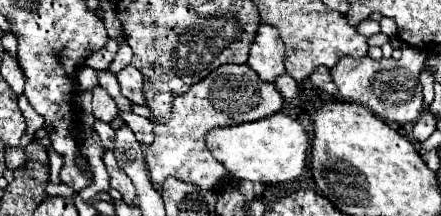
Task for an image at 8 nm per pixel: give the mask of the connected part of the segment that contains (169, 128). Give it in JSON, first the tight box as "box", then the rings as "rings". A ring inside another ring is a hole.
{"box":[146,64,284,190],"rings":[[[224,64],[216,68],[204,80],[196,82],[184,96],[176,96],[170,120],[166,124],[154,126],[154,142],[146,150],[146,164],[152,184],[160,186],[162,180],[174,176],[182,182],[196,184],[202,190],[218,190],[218,186],[222,186],[228,176],[226,168],[222,168],[222,164],[210,156],[204,142],[206,132],[210,132],[210,128],[266,118],[280,112],[282,104],[284,98],[276,86],[272,82],[260,80],[260,76],[248,64]]]}

